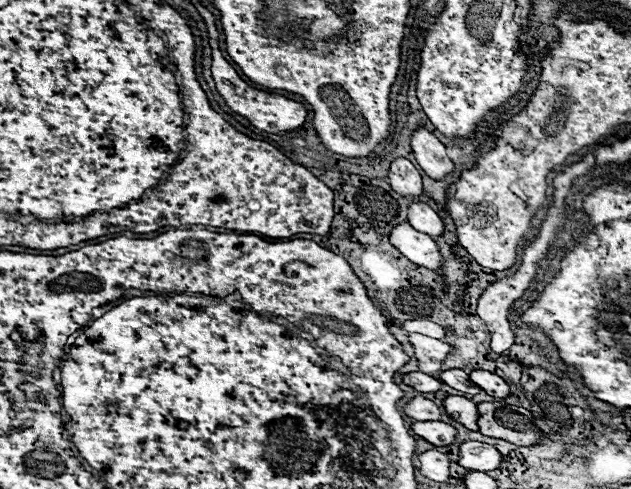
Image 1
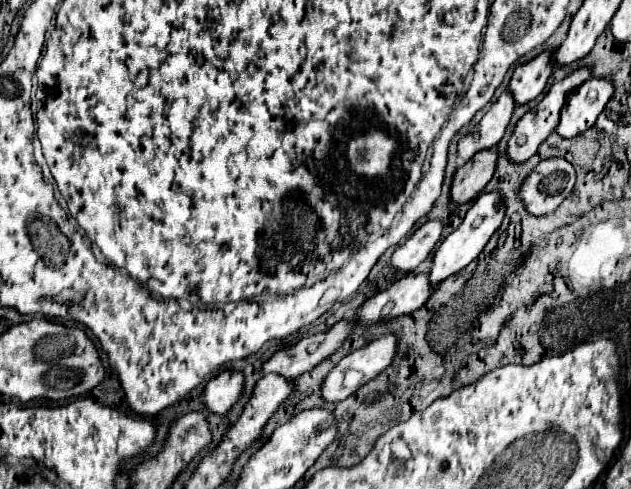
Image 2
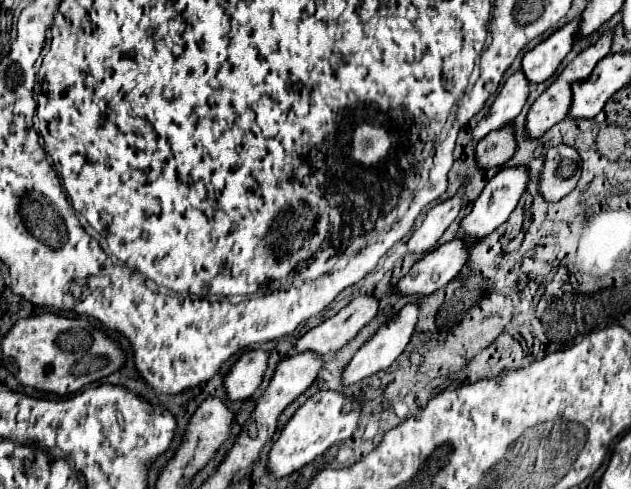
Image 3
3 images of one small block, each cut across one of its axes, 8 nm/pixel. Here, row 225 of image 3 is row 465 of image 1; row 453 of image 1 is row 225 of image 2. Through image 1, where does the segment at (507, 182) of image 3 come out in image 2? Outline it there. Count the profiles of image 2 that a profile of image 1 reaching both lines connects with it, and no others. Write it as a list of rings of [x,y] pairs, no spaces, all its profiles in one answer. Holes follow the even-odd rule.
[[[492,192],[492,194],[480,194],[476,198],[476,202],[472,204],[472,208],[468,210],[466,218],[462,220],[462,224],[438,246],[438,250],[434,252],[434,258],[432,258],[432,266],[430,266],[430,272],[428,272],[428,278],[430,278],[430,284],[432,288],[436,288],[438,284],[442,284],[446,278],[454,276],[456,272],[464,270],[472,260],[478,258],[478,254],[484,250],[484,246],[488,244],[490,236],[496,232],[496,228],[500,226],[502,222],[502,216],[504,216],[504,208],[500,206],[498,202],[498,194]]]

